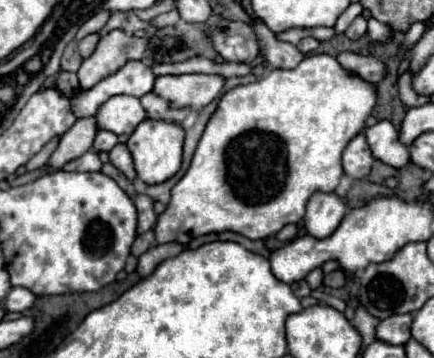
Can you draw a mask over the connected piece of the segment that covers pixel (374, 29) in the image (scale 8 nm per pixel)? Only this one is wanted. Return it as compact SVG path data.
M369 18L369 30L367 30L367 36L369 36L371 40L383 42L383 40L387 40L391 34L393 34L393 30L391 30L389 26L381 24L381 22L375 20L375 18Z

